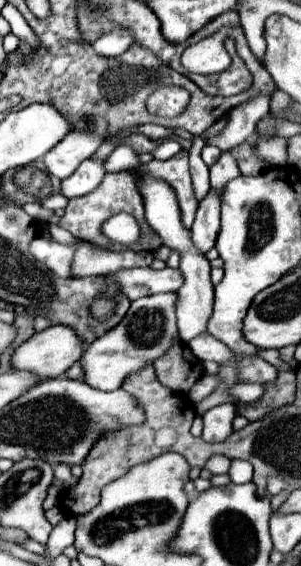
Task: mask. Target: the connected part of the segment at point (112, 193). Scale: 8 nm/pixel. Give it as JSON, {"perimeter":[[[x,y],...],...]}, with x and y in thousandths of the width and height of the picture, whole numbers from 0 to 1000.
{"perimeter":[[[352,306],[346,320],[292,345],[279,348],[252,348],[252,352],[233,352],[226,366],[219,366],[219,376],[213,383],[199,387],[199,398],[213,405],[226,405],[246,419],[259,422],[279,422],[279,426],[312,426],[319,433],[365,433],[339,415],[332,415],[332,398],[339,390],[352,390],[359,383],[399,376],[399,373],[419,373],[432,380],[445,380],[472,401],[472,422],[458,426],[458,433],[445,433],[439,440],[445,443],[512,443],[538,433],[532,419],[485,398],[478,390],[478,366],[472,366],[472,348],[458,345],[458,334],[452,334],[452,316],[439,306]]]}

